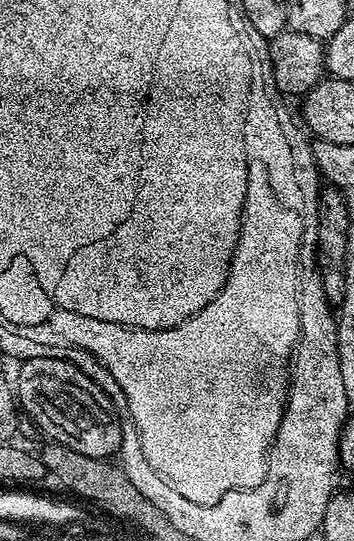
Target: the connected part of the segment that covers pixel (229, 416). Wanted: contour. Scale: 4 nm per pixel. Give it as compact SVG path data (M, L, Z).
M250 201L248 207L247 225L240 250L236 253L235 269L232 279L218 291L218 295L202 311L195 313L186 323L178 323L178 327L169 329L131 329L118 323L102 323L102 319L89 319L87 315L78 315L74 311L53 308L50 319L38 323L26 330L28 337L34 343L46 343L50 347L58 347L62 351L80 349L81 354L92 353L100 362L103 372L114 383L124 385L123 404L128 404L128 413L132 416L132 425L136 428L138 444L142 447L142 455L178 495L190 499L190 503L213 505L230 491L253 489L262 483L268 473L268 451L276 440L276 432L284 414L284 405L288 401L288 382L290 380L290 362L294 357L296 342L300 339L300 320L298 319L298 299L296 298L296 270L300 264L300 246L297 238L300 236L300 222L297 216L288 211L288 215L276 215L276 207L270 201Z

